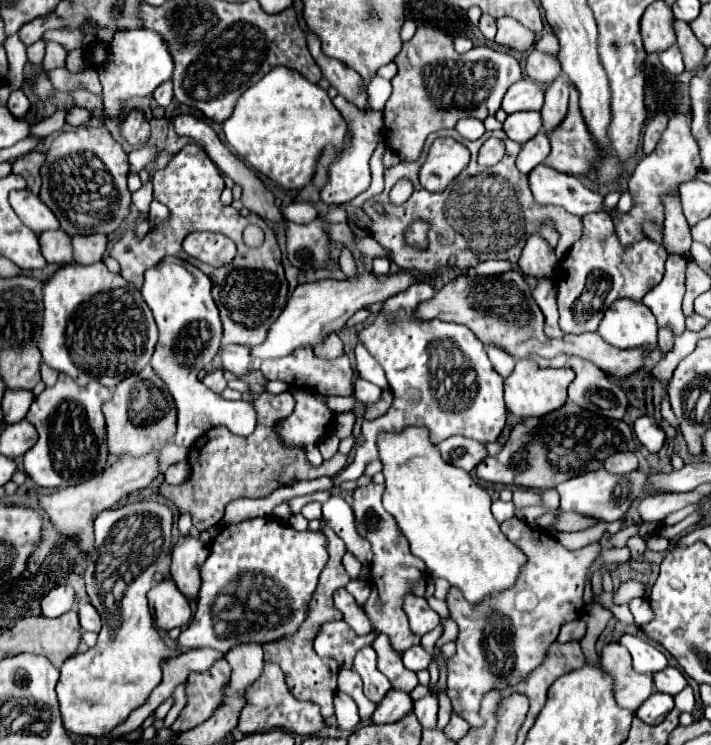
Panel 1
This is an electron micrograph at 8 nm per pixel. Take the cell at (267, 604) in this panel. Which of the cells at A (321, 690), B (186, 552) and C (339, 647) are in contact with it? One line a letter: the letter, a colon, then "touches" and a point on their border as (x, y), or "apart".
A: touches (312, 595)
B: touches (199, 572)
C: apart

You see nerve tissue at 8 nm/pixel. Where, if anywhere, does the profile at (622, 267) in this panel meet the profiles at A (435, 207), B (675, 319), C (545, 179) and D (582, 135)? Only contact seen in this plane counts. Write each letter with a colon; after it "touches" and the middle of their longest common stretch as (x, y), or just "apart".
A: touches (582, 228)
B: touches (661, 278)
C: touches (596, 211)
D: apart

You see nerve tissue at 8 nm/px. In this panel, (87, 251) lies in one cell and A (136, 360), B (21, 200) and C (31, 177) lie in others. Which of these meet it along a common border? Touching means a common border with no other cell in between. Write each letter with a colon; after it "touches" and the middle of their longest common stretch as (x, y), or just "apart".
A: touches (87, 264)
B: apart
C: apart

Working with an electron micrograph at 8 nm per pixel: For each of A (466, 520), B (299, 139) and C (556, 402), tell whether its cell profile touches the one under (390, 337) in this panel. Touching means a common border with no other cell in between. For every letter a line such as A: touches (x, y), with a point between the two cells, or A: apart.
A: touches (402, 429)
B: apart
C: touches (503, 395)

